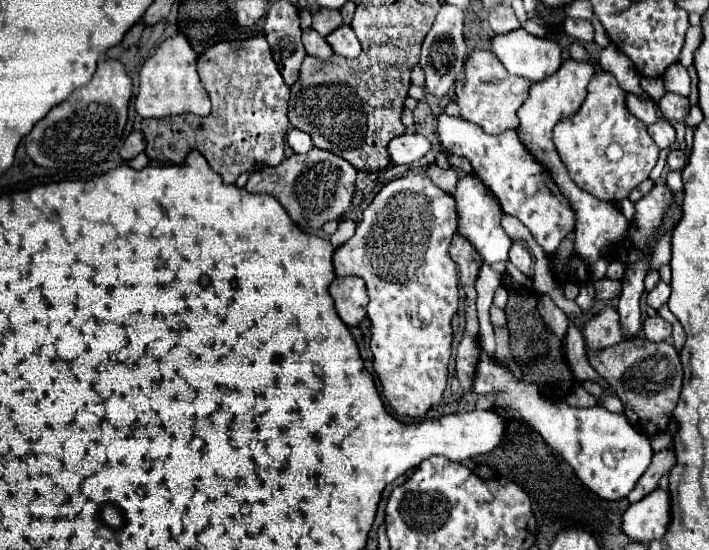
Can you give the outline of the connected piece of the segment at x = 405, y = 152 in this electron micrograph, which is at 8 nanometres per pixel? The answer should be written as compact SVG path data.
M405 132L403 136L393 138L393 142L389 142L387 150L389 150L391 164L397 166L397 164L411 164L411 162L423 158L431 150L431 144L419 134Z

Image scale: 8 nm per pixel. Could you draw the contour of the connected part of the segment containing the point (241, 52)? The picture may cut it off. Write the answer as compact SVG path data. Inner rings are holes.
M253 36L245 40L213 44L209 50L205 50L205 54L199 56L197 72L199 72L201 84L205 86L213 102L211 116L201 118L193 114L181 114L181 116L169 116L169 118L159 118L159 120L157 118L143 120L141 126L143 126L145 140L147 140L145 154L157 162L181 164L191 150L199 150L207 158L209 166L217 174L221 174L225 184L235 184L239 174L247 172L255 162L263 162L265 166L277 166L283 160L283 142L289 130L289 120L287 120L289 86L283 82L277 70L267 38Z

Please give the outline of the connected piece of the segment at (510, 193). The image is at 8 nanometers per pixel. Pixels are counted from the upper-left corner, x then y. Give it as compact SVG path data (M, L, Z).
M445 112L439 114L439 140L443 150L449 154L459 154L471 160L473 172L483 180L483 184L495 194L503 212L519 218L537 244L547 252L555 252L559 242L575 230L575 214L569 206L569 200L561 194L559 186L553 182L549 170L541 166L533 154L521 144L515 130L507 130L505 134L491 136L485 134L477 124L463 120L461 116L449 116Z

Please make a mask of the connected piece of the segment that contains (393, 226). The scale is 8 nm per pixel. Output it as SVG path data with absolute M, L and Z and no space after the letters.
M409 174L389 182L363 212L357 232L341 244L333 254L337 276L359 276L367 282L369 304L367 318L371 322L371 352L373 368L381 382L387 404L399 416L419 418L443 398L447 386L447 364L451 356L451 318L459 306L457 264L449 256L449 242L457 230L455 200L451 194L437 188L427 176Z

